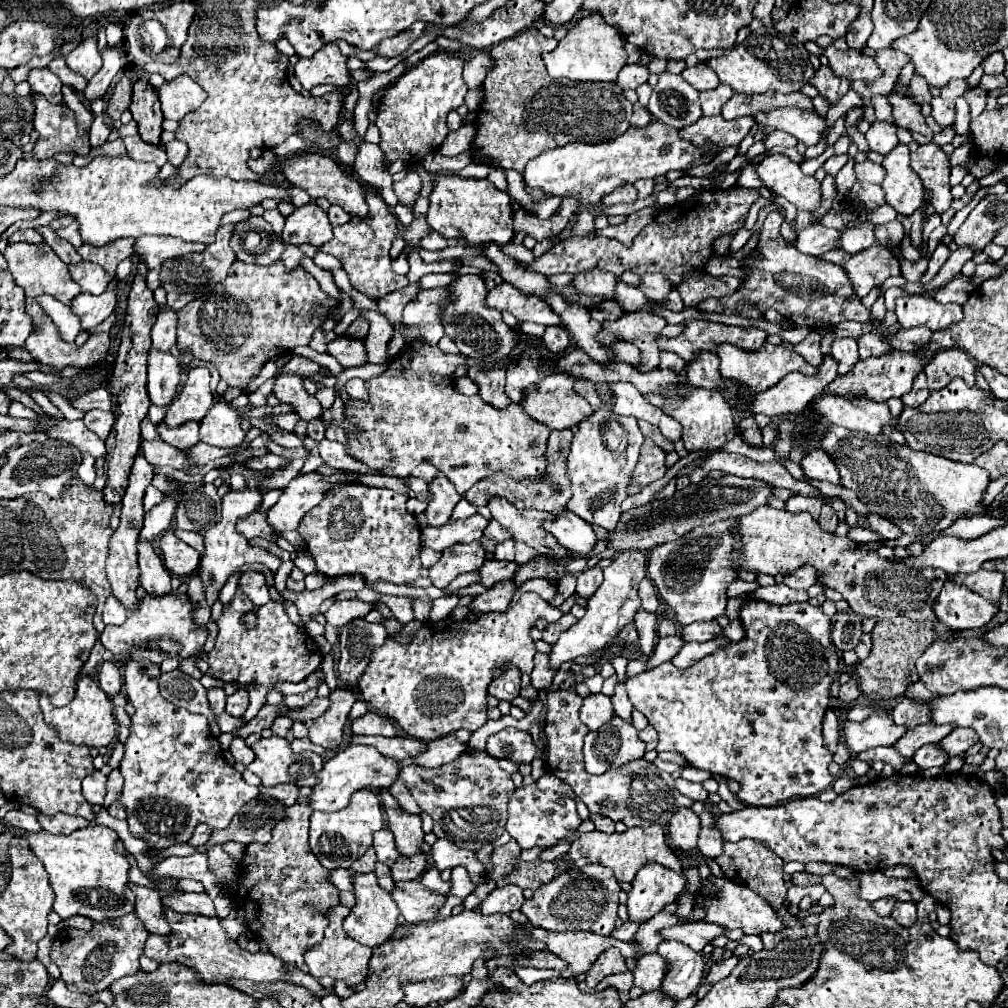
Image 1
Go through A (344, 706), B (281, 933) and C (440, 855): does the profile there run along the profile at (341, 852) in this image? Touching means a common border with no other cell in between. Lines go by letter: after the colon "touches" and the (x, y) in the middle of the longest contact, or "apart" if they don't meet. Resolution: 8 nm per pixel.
A: apart
B: touches (310, 847)
C: apart

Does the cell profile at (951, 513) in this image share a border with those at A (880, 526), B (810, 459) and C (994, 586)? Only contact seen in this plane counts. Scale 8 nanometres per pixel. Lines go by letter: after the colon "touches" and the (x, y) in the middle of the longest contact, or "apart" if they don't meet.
A: touches (889, 521)
B: touches (831, 461)
C: apart

